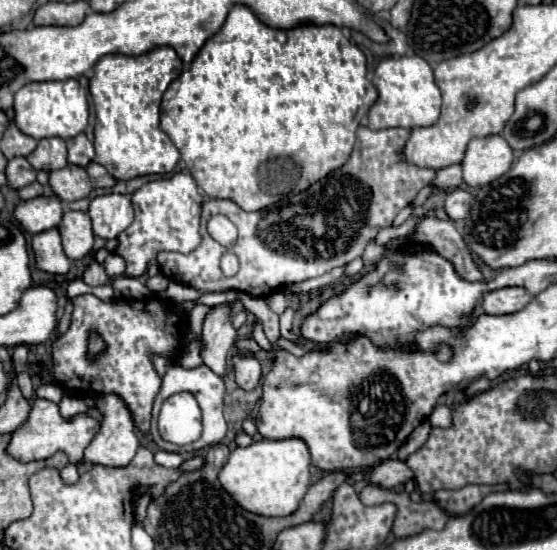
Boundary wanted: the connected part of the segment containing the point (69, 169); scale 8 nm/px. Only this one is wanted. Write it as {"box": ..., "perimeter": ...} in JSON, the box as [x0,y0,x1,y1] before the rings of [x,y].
{"box":[50,164,92,200],"perimeter":[[[72,164],[50,172],[50,188],[60,200],[80,200],[86,198],[92,190],[86,170]]]}

